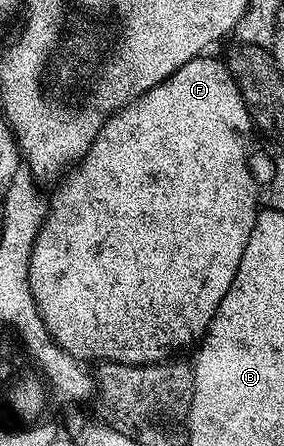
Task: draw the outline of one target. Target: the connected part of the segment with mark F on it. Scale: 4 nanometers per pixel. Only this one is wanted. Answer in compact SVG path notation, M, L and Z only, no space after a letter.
M210 56L193 57L176 70L169 81L152 87L111 115L86 154L57 182L59 185L54 198L49 198L30 256L30 290L42 322L50 332L50 340L86 363L117 361L119 365L152 365L163 358L170 359L181 354L178 352L189 345L197 346L205 337L206 328L210 326L224 295L228 295L234 272L244 255L244 247L248 247L248 235L252 235L256 210L260 205L260 193L250 173L246 141L242 138L246 128L251 128L252 118L225 60L218 58L217 61Z

